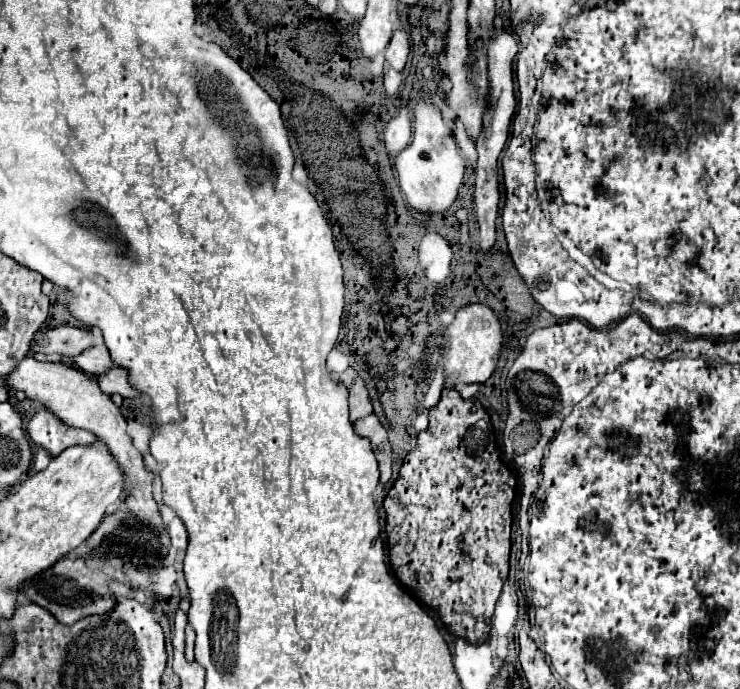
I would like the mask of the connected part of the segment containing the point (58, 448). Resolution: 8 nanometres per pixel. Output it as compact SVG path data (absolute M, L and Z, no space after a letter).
M40 408L34 414L34 418L26 426L26 434L32 440L32 444L42 446L44 450L50 452L50 456L58 456L64 448L90 446L98 440L98 438L94 438L92 432L80 430L80 428L70 428L70 426L62 424L46 408Z

